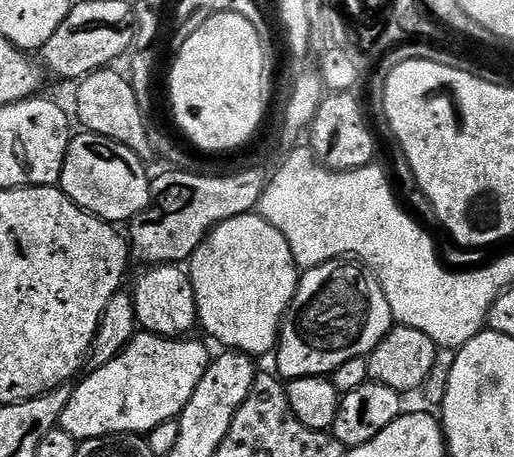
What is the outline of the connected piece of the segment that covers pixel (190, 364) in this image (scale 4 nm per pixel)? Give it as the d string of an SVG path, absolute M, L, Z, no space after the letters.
M138 333L107 365L90 370L90 375L78 387L72 388L73 396L61 414L60 430L78 441L98 439L104 435L148 433L163 425L168 419L177 419L181 410L191 401L191 393L203 381L203 373L209 368L211 354L194 337L165 339L162 335Z

